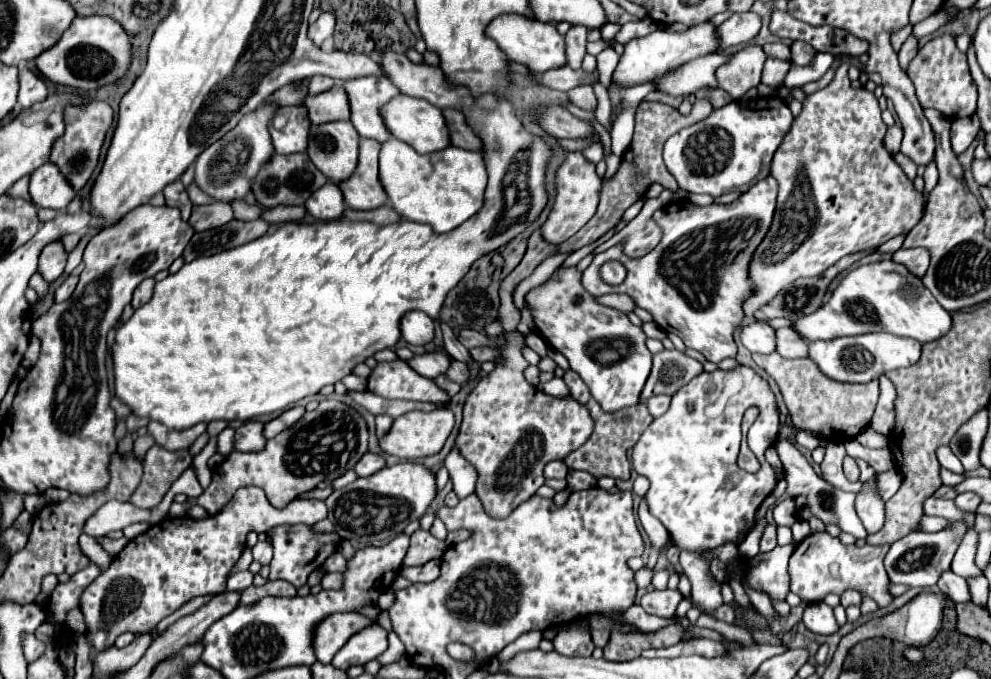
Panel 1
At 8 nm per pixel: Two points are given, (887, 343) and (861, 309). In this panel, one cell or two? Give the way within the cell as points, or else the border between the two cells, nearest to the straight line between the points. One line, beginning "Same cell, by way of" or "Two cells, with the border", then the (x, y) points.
Two cells, with the border (811, 344), (817, 340), (832, 340), (833, 338), (843, 336), (886, 332), (897, 336), (914, 338), (922, 345)

